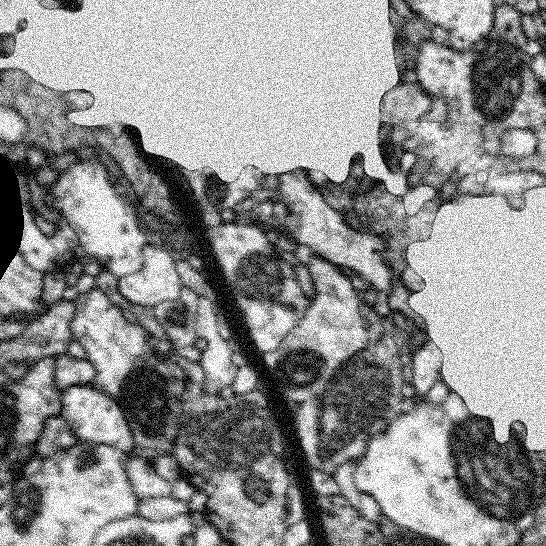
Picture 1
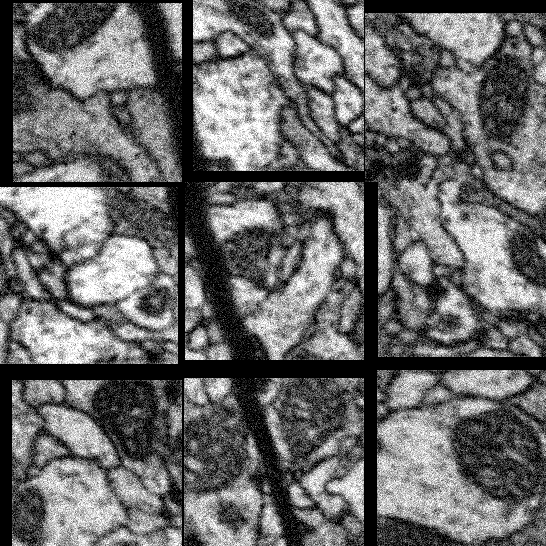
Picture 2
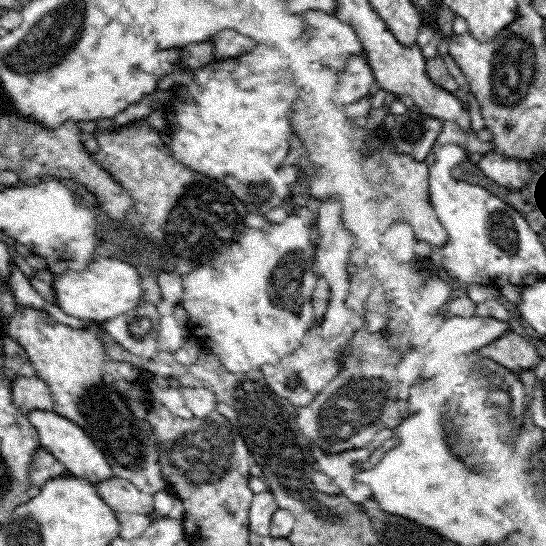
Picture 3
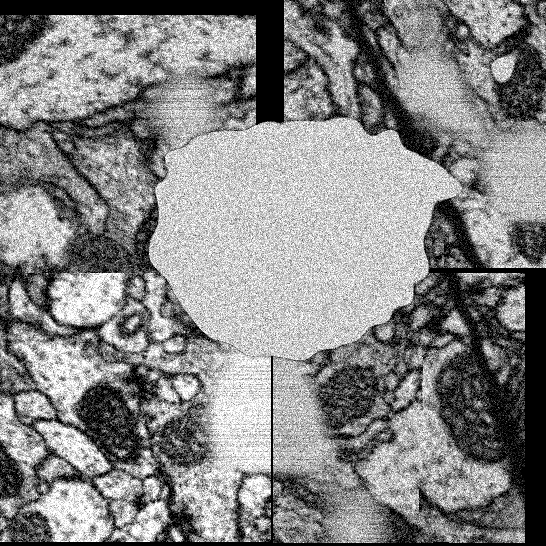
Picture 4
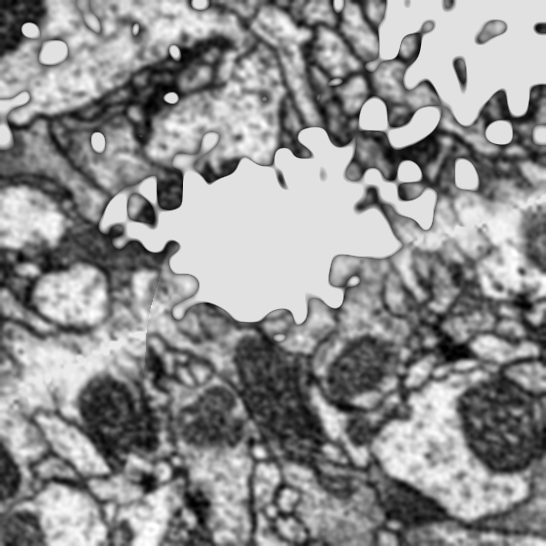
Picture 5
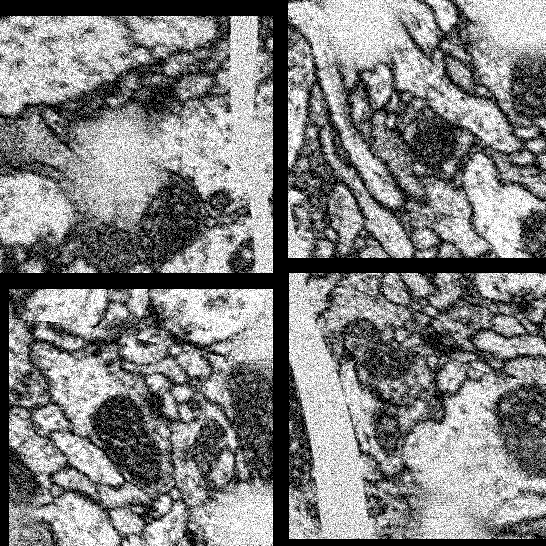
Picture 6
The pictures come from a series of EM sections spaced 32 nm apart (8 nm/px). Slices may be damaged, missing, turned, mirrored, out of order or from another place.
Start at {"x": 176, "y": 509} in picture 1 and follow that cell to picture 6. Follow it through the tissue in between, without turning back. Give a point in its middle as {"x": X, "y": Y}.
{"x": 124, "y": 521}

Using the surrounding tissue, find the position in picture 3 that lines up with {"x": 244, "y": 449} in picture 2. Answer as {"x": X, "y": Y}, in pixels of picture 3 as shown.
{"x": 233, "y": 453}

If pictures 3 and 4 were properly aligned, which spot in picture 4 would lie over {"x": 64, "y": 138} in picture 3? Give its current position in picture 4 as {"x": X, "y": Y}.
{"x": 38, "y": 136}

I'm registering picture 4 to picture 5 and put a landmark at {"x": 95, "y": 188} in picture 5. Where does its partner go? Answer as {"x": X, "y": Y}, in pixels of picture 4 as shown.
{"x": 99, "y": 198}

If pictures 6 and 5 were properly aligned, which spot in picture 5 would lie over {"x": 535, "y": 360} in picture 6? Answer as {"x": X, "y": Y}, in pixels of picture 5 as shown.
{"x": 537, "y": 365}

